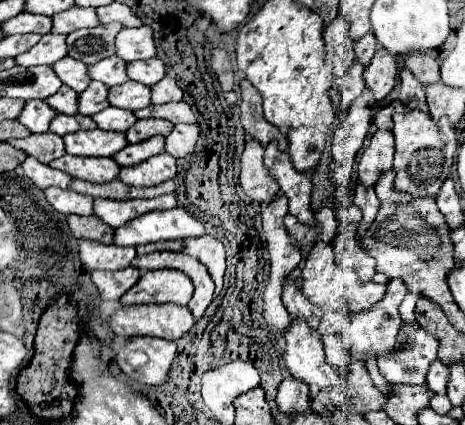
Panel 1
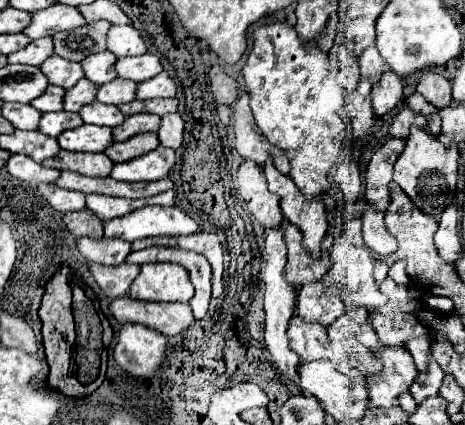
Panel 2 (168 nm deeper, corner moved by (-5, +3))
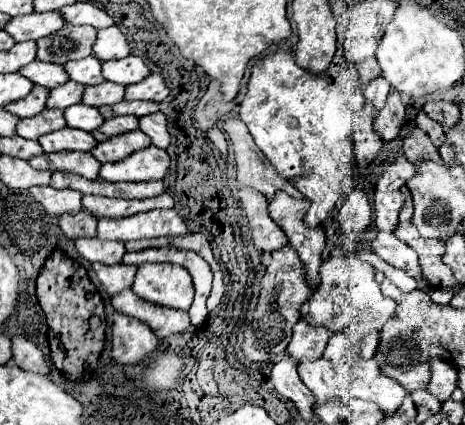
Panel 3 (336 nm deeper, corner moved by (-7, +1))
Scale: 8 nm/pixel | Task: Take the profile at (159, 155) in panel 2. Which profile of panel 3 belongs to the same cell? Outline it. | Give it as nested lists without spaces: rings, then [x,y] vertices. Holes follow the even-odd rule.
[[[146,147],[124,161],[106,163],[100,169],[104,181],[158,181],[164,179],[170,167],[170,155],[160,147]]]

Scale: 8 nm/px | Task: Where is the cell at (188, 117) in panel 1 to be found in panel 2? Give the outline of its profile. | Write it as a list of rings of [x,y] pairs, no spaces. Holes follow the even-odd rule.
[[[146,99],[146,101],[130,101],[126,105],[118,105],[118,109],[124,115],[134,115],[134,113],[154,113],[154,115],[166,115],[174,113],[178,109],[176,99]]]

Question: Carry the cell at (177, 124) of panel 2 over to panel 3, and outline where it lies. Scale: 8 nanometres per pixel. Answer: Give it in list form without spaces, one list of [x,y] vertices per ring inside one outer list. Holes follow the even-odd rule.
[[[162,111],[140,117],[140,131],[144,131],[156,147],[168,149],[172,137],[168,133],[168,121],[166,121],[166,115]]]

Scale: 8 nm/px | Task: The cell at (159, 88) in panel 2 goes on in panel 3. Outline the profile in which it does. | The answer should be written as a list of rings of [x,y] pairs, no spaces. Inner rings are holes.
[[[160,73],[148,75],[144,81],[128,85],[126,97],[168,97],[168,87],[164,83],[164,77]]]

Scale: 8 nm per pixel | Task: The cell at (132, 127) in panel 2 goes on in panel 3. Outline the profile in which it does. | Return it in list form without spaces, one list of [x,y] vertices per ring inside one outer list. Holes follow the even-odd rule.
[[[126,115],[126,117],[112,117],[112,119],[106,119],[104,125],[100,129],[96,129],[92,135],[98,139],[98,141],[106,141],[110,137],[116,137],[116,135],[122,135],[122,133],[128,133],[128,131],[134,131],[138,129],[138,117],[136,115]]]

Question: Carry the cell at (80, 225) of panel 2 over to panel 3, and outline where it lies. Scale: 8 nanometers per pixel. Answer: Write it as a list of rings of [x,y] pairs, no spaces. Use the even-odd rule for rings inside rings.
[[[82,209],[76,215],[68,215],[64,213],[60,217],[60,229],[64,231],[64,235],[68,239],[80,239],[80,237],[96,237],[96,223],[98,219],[88,213],[86,209]]]

